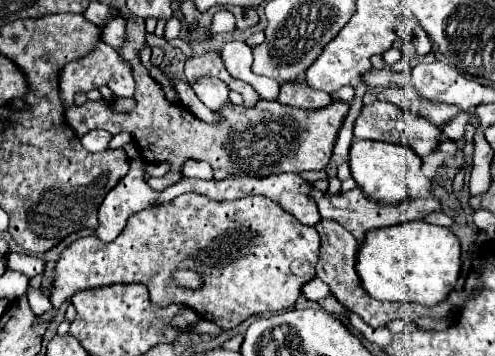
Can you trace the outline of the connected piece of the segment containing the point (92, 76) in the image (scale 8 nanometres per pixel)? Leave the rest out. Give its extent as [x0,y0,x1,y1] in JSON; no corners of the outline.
[61,40,135,108]

